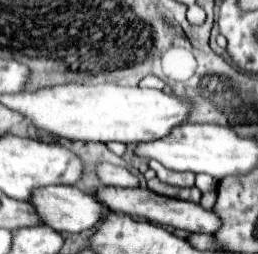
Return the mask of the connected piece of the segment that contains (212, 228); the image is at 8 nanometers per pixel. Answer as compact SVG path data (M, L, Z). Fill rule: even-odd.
M101 187L97 193L97 199L101 199L105 203L107 209L113 209L117 213L125 213L131 217L141 217L159 225L171 225L177 229L185 229L191 233L207 233L207 235L215 235L221 229L221 219L209 211L203 209L199 203L193 201L183 201L183 199L173 199L173 197L165 197L165 195L157 195L151 189L119 189L119 187Z

